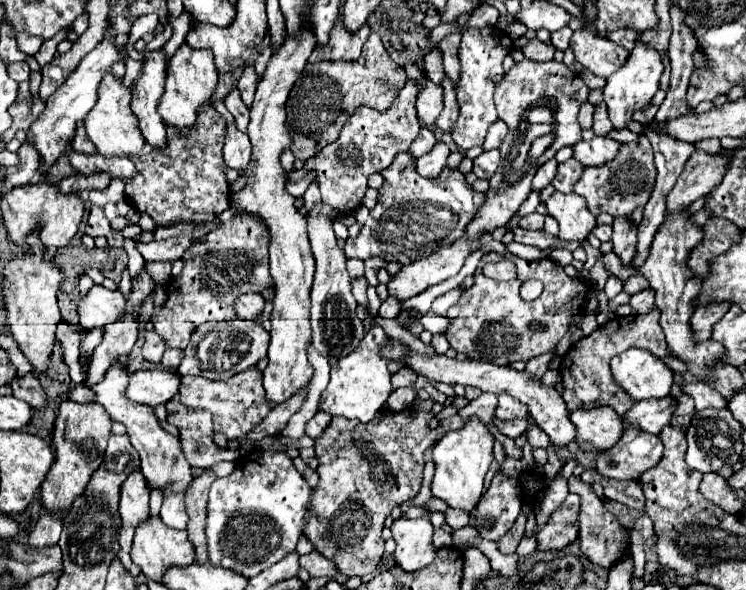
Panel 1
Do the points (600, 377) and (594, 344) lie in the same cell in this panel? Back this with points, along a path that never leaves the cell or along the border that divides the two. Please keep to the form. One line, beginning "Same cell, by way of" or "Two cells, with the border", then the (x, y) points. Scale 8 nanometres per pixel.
Same cell, by way of (604, 361)

